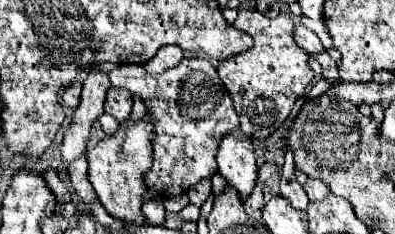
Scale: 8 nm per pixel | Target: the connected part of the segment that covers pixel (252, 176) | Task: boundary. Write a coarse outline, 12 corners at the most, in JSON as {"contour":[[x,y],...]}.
{"contour":[[235,128],[221,140],[219,174],[245,202],[257,182],[255,150]]}

